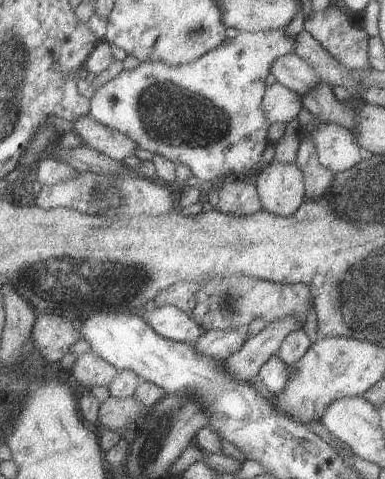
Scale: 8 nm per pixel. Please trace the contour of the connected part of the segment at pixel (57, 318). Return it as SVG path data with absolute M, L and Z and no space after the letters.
M42 314L34 329L35 341L42 356L53 364L64 360L74 344L80 342L82 332L74 320L60 314Z

